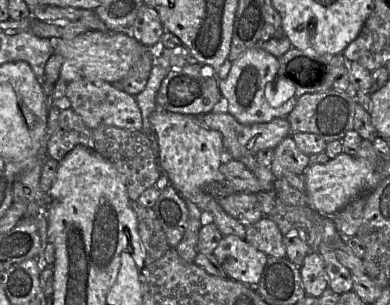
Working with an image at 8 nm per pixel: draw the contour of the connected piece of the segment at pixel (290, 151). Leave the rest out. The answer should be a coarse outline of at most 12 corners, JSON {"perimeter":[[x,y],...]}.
{"perimeter":[[290,135],[274,148],[269,168],[276,178],[310,166]]}

